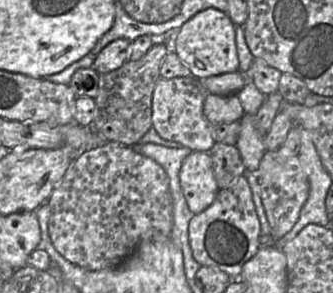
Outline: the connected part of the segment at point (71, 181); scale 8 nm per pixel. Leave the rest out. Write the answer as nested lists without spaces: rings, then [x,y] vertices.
[[[117,142],[81,153],[46,202],[51,211],[48,233],[54,248],[71,263],[90,271],[114,268],[144,240],[169,239],[172,230],[173,204],[166,172],[153,159]]]

